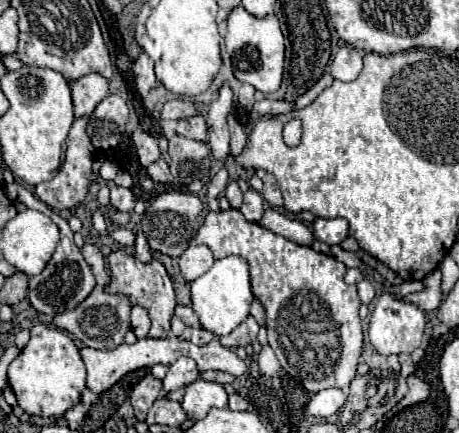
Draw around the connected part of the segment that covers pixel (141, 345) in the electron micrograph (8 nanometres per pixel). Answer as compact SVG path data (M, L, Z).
M165 337L165 339L137 339L133 345L121 343L117 349L113 351L99 351L99 349L91 349L91 347L81 347L81 359L87 367L87 387L93 393L103 393L107 389L111 389L123 375L141 369L141 367L153 367L157 363L163 365L171 365L173 361L177 361L181 355L191 355L191 343L179 337Z

